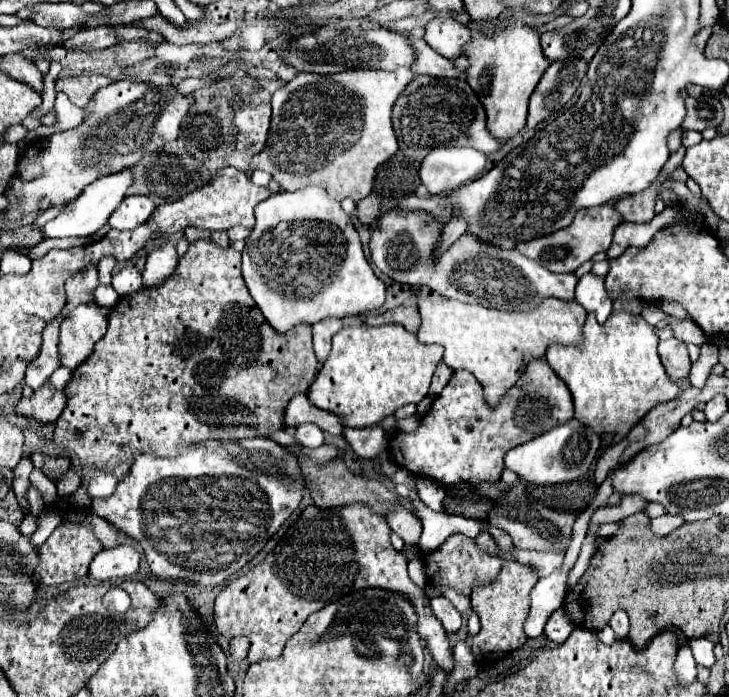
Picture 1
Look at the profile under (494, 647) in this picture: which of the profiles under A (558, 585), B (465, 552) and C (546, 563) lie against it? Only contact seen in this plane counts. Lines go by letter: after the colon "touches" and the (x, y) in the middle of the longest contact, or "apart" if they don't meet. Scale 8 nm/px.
A: touches (528, 609)
B: touches (490, 582)
C: touches (529, 566)

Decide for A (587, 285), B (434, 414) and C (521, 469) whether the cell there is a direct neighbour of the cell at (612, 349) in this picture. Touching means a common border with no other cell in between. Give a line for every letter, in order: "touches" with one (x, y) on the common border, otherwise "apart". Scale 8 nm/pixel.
A: touches (596, 318)
B: touches (564, 383)
C: touches (586, 425)

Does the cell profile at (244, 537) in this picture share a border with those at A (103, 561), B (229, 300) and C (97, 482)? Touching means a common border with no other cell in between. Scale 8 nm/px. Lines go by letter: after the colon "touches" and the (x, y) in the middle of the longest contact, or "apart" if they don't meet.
A: touches (139, 550)
B: touches (188, 448)
C: touches (110, 494)

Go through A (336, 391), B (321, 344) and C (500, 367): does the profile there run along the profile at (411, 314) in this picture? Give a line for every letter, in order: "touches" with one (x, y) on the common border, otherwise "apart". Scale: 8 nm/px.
A: touches (389, 323)
B: apart
C: touches (420, 317)

